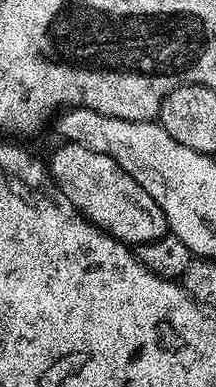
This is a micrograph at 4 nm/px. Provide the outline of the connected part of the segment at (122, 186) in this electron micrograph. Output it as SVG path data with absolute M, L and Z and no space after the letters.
M62 142L54 150L54 155L48 161L48 174L58 181L62 189L61 197L69 202L79 214L89 222L107 230L113 238L118 238L127 244L151 242L162 238L168 232L164 212L160 212L160 204L148 196L112 156L104 156L104 152L92 152L92 148Z

